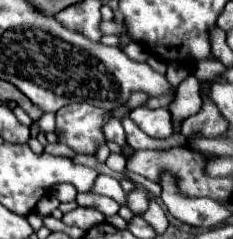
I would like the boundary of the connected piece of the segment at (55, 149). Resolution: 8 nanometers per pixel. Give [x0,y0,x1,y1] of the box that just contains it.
[44,143,76,159]

